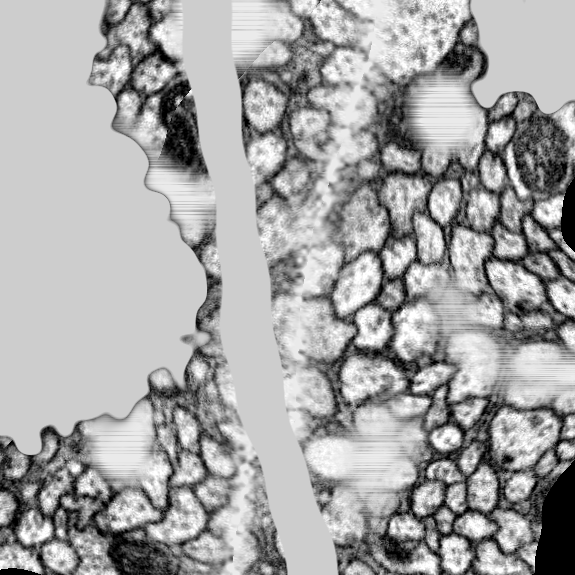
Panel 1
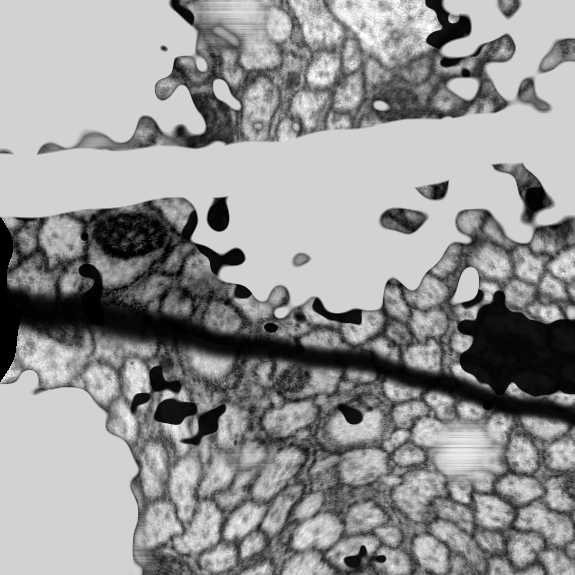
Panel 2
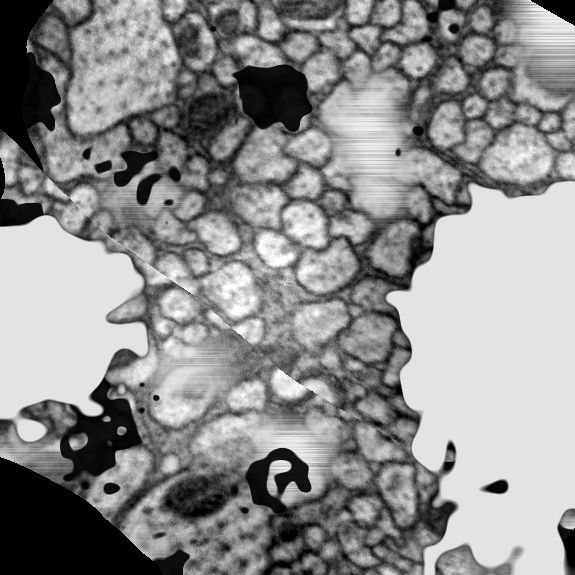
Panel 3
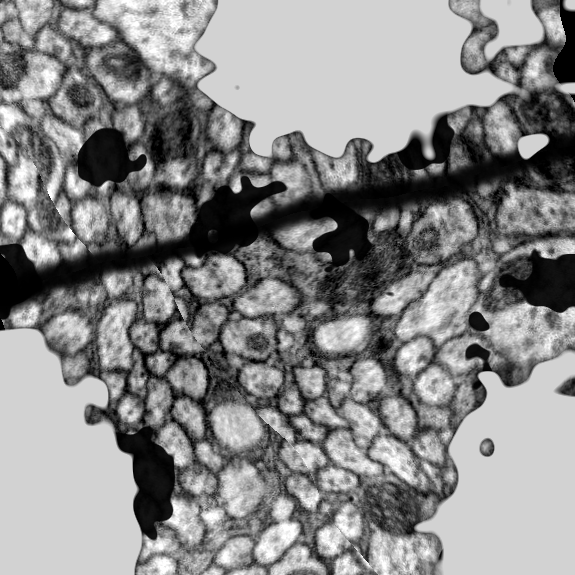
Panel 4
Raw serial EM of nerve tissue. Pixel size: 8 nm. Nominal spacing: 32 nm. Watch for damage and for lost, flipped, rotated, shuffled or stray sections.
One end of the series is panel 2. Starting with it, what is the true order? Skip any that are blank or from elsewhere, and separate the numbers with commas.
2, 4, 3, 1

